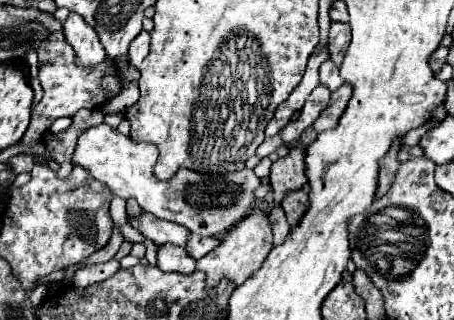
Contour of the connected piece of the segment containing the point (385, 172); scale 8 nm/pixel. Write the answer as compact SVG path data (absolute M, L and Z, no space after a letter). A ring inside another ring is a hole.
M395 142L395 146L391 146L391 150L383 156L383 162L379 162L379 190L377 190L377 198L383 198L387 194L387 190L391 188L399 162L397 162L397 152L399 152L401 142Z

